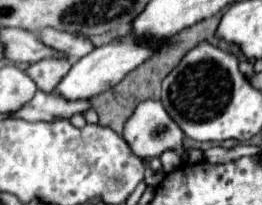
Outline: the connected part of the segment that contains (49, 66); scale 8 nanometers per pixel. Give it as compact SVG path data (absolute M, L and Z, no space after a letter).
M38 61L36 65L30 65L26 69L26 73L34 79L34 83L38 85L40 91L44 93L54 93L58 83L66 77L66 73L70 71L70 61Z

